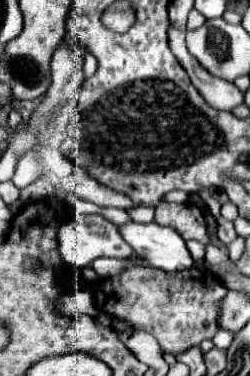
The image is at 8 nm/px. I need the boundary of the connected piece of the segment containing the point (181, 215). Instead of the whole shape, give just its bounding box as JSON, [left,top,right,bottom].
[156,203,208,243]

